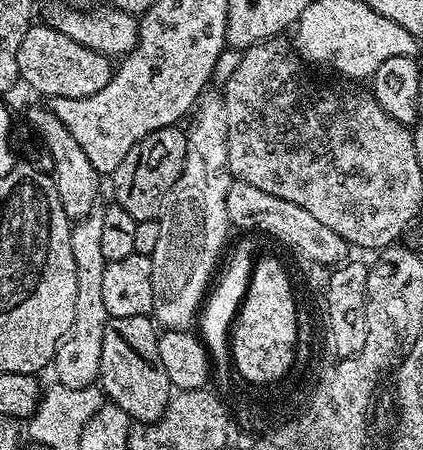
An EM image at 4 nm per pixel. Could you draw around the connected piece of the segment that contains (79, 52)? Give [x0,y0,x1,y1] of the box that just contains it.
[16,25,110,99]

